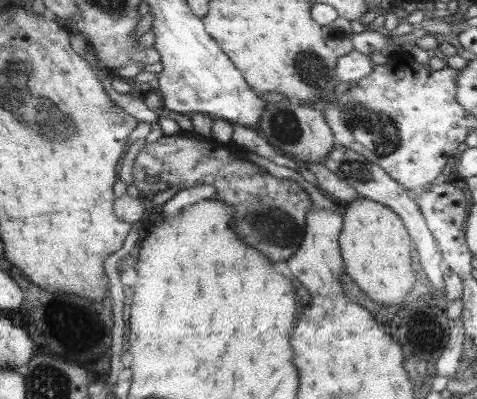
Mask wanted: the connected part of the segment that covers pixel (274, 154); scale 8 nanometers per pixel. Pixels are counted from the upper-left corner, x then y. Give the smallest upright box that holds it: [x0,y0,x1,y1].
[229,123,299,173]

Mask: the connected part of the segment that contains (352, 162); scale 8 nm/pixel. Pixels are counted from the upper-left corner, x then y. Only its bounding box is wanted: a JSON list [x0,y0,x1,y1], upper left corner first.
[324,144,444,289]

